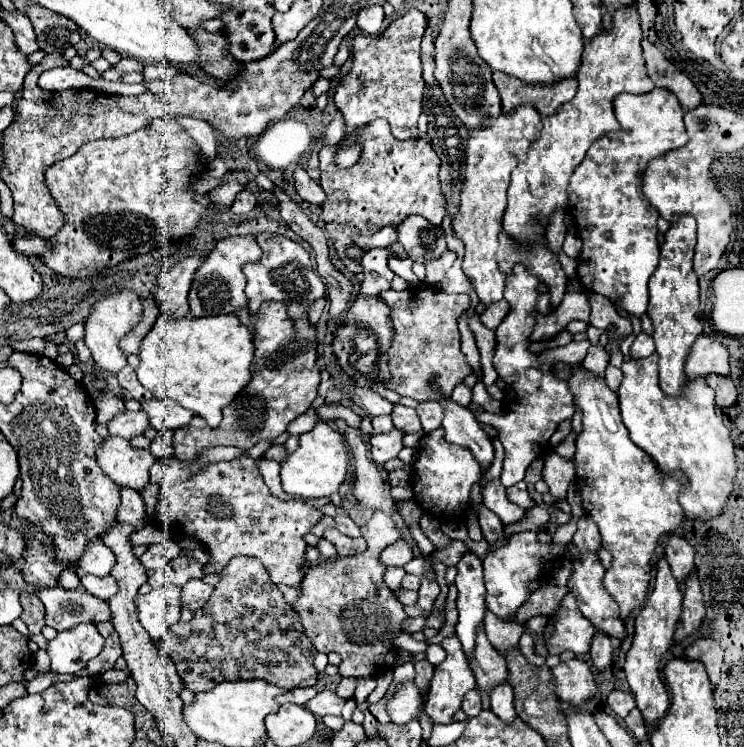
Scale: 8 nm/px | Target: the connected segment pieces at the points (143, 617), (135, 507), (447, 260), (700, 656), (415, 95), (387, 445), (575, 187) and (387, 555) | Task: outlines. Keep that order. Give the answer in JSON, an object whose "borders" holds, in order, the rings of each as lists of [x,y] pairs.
{"borders":[[[[167,584],[137,596],[139,622],[151,638],[163,638],[181,614],[181,588]]],[[[121,488],[121,508],[117,512],[117,520],[121,524],[129,524],[135,530],[141,530],[145,524],[145,502],[139,492],[131,488]]],[[[447,250],[441,260],[433,260],[433,264],[427,264],[427,282],[429,284],[439,284],[445,278],[445,272],[453,266],[455,262],[455,252]]],[[[711,638],[697,640],[695,644],[691,644],[687,648],[685,658],[691,660],[691,662],[703,662],[713,688],[719,684],[721,664],[723,664],[723,648],[715,640],[711,640]]],[[[407,10],[395,18],[391,26],[377,36],[355,36],[351,42],[353,64],[351,70],[341,76],[335,88],[335,106],[343,114],[347,132],[365,126],[375,118],[391,122],[391,132],[397,140],[413,140],[419,136],[417,118],[421,114],[421,102],[425,92],[423,68],[419,60],[419,44],[427,26],[427,18],[419,10]]],[[[391,430],[389,434],[375,434],[371,438],[371,456],[377,464],[385,464],[391,458],[397,458],[397,454],[401,452],[403,444],[401,444],[403,432],[401,430]]],[[[655,88],[645,96],[621,94],[613,102],[615,116],[621,124],[619,132],[609,132],[601,136],[589,148],[585,160],[575,168],[571,182],[569,182],[569,214],[573,222],[577,222],[577,234],[583,240],[583,250],[579,254],[579,282],[587,292],[601,294],[611,300],[613,306],[627,310],[631,316],[641,318],[647,310],[647,280],[655,272],[659,264],[659,244],[657,244],[657,212],[653,206],[643,198],[641,192],[641,178],[647,164],[669,150],[677,150],[687,144],[687,132],[683,124],[685,110],[679,106],[679,100],[673,92]]],[[[399,538],[395,544],[387,546],[379,556],[379,560],[381,560],[381,564],[385,568],[389,568],[389,566],[405,566],[412,559],[413,552],[411,552],[409,544],[403,538]]]]}

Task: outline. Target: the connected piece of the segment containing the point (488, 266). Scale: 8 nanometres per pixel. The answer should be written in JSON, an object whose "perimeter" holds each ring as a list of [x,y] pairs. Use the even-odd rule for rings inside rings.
{"perimeter":[[[521,106],[509,116],[491,118],[489,124],[479,130],[471,132],[467,140],[467,168],[465,168],[465,186],[461,190],[461,204],[453,216],[453,236],[459,238],[465,244],[465,256],[463,256],[463,272],[471,280],[479,300],[485,306],[491,306],[493,302],[503,300],[503,288],[505,288],[505,276],[499,272],[497,266],[497,248],[499,248],[499,230],[501,230],[501,218],[507,206],[507,188],[509,188],[509,176],[513,168],[527,158],[529,146],[537,140],[541,134],[541,116],[533,106]]]}

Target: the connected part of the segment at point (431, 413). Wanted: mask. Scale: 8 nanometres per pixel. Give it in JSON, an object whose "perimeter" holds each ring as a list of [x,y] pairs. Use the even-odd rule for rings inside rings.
{"perimeter":[[[421,402],[417,408],[417,414],[421,418],[421,426],[425,432],[435,430],[441,426],[441,420],[445,416],[445,406],[439,402]]]}

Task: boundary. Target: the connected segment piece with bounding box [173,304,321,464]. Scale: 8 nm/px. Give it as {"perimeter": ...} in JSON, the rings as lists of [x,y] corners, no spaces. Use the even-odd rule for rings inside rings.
{"perimeter":[[[265,304],[265,308],[261,308],[261,312],[253,316],[253,324],[257,330],[253,338],[253,380],[247,384],[245,392],[241,392],[241,396],[237,396],[237,400],[229,404],[229,408],[225,408],[223,420],[217,428],[203,426],[189,430],[189,426],[185,426],[175,432],[175,458],[183,464],[191,464],[203,450],[213,446],[237,446],[249,450],[265,438],[277,438],[287,430],[287,424],[305,414],[317,398],[317,386],[321,380],[315,366],[317,342],[315,330],[311,328],[307,316],[291,322],[285,304]],[[249,426],[255,428],[251,430]]]}

